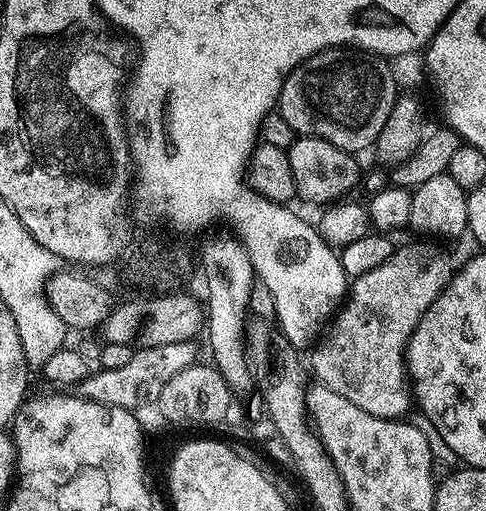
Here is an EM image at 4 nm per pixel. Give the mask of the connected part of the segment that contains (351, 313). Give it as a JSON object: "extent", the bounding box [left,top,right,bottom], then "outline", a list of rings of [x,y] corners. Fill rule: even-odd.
{"extent":[312,243,453,420],"outline":[[[425,243],[429,244],[398,247],[383,266],[356,277],[348,285],[347,295],[327,331],[312,349],[314,377],[320,383],[335,390],[335,394],[343,394],[347,402],[355,402],[359,410],[384,420],[408,417],[409,407],[414,407],[407,363],[409,343],[423,314],[453,281],[452,258],[436,248],[436,243]]]}

